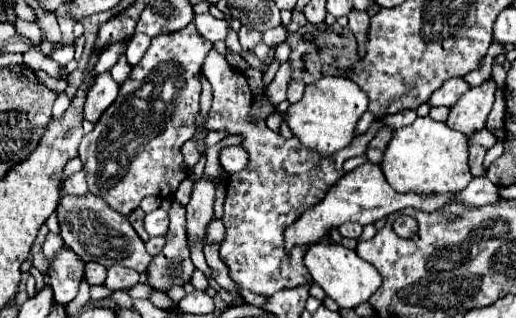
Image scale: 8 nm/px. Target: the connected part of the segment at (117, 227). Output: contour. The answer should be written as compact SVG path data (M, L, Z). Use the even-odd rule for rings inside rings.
M86 192L82 196L64 194L58 200L56 216L64 244L70 246L70 250L74 250L78 256L82 256L84 262L100 262L106 268L118 264L136 272L144 272L152 260L152 256L146 252L146 244L138 238L130 222L122 218L122 214L106 206L106 202L92 192Z

